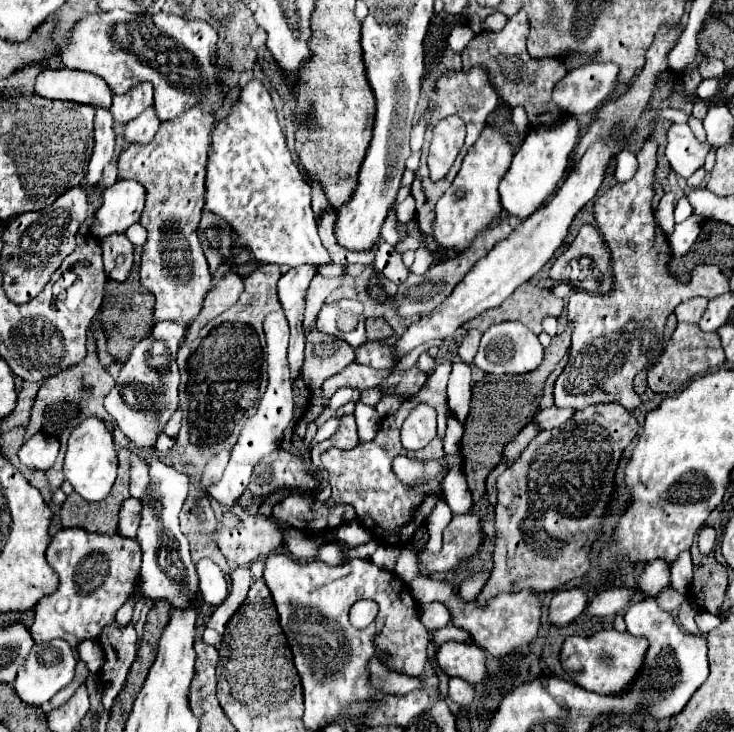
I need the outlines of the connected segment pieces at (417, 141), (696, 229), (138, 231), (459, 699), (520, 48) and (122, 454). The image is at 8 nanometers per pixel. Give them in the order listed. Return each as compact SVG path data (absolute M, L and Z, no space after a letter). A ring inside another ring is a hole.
M420 117L418 123L414 125L414 129L410 131L410 147L412 147L412 153L420 151L422 149L422 143L424 143L424 129L426 129L426 119Z
M692 215L688 217L684 223L678 223L674 233L668 235L668 243L670 243L670 251L674 257L682 257L684 253L690 251L690 247L694 245L698 233L700 233L700 225L702 225L704 217L700 215Z
M134 223L134 225L126 231L126 237L130 239L132 245L144 245L144 243L146 243L146 229L144 229L140 223Z
M452 677L452 679L450 679L448 697L450 697L454 703L458 703L460 707L466 707L466 705L470 705L472 699L474 699L474 687L468 685L464 679Z
M520 10L516 17L508 19L504 29L482 31L480 35L476 35L462 51L464 63L462 67L470 69L474 65L486 65L492 87L510 107L524 105L528 119L534 127L550 127L562 119L560 107L552 103L552 89L566 75L566 67L562 59L556 57L532 59L526 51L526 39L528 39L528 15L524 10Z
M120 449L118 461L120 461L118 479L106 499L102 499L98 503L88 503L86 499L80 499L80 495L76 495L76 493L68 495L66 503L60 509L62 527L84 527L84 531L106 533L106 535L118 533L118 511L122 507L120 503L130 497L130 491L128 491L130 451Z

